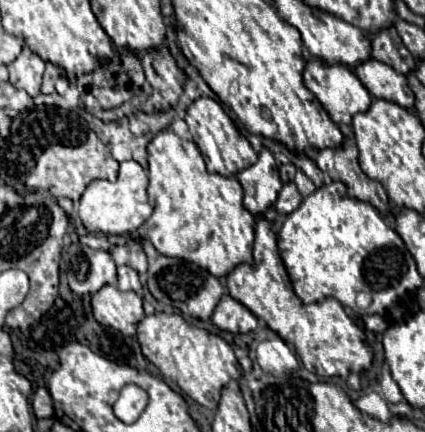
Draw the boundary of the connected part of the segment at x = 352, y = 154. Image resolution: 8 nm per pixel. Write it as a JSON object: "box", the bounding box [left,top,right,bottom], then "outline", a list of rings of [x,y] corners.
{"box":[316,138,390,216],"outline":[[[346,138],[344,146],[338,150],[316,150],[316,164],[320,170],[328,172],[332,180],[344,182],[350,198],[372,204],[382,216],[390,212],[386,190],[376,180],[370,180],[358,164],[358,148],[354,138]]]}

